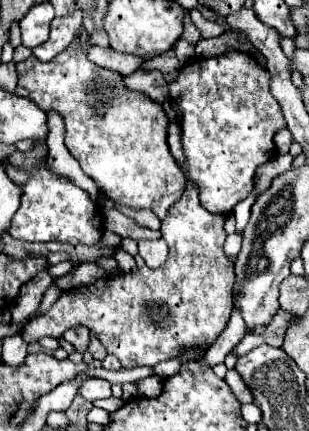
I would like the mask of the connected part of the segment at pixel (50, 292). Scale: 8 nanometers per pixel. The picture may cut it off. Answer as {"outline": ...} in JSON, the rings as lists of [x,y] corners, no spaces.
{"outline":[[[53,282],[50,287],[46,290],[43,295],[42,301],[40,305],[38,305],[38,309],[36,309],[36,313],[34,315],[40,315],[40,313],[46,313],[48,309],[54,304],[56,299],[60,296],[61,291],[56,287],[56,284]]]}

